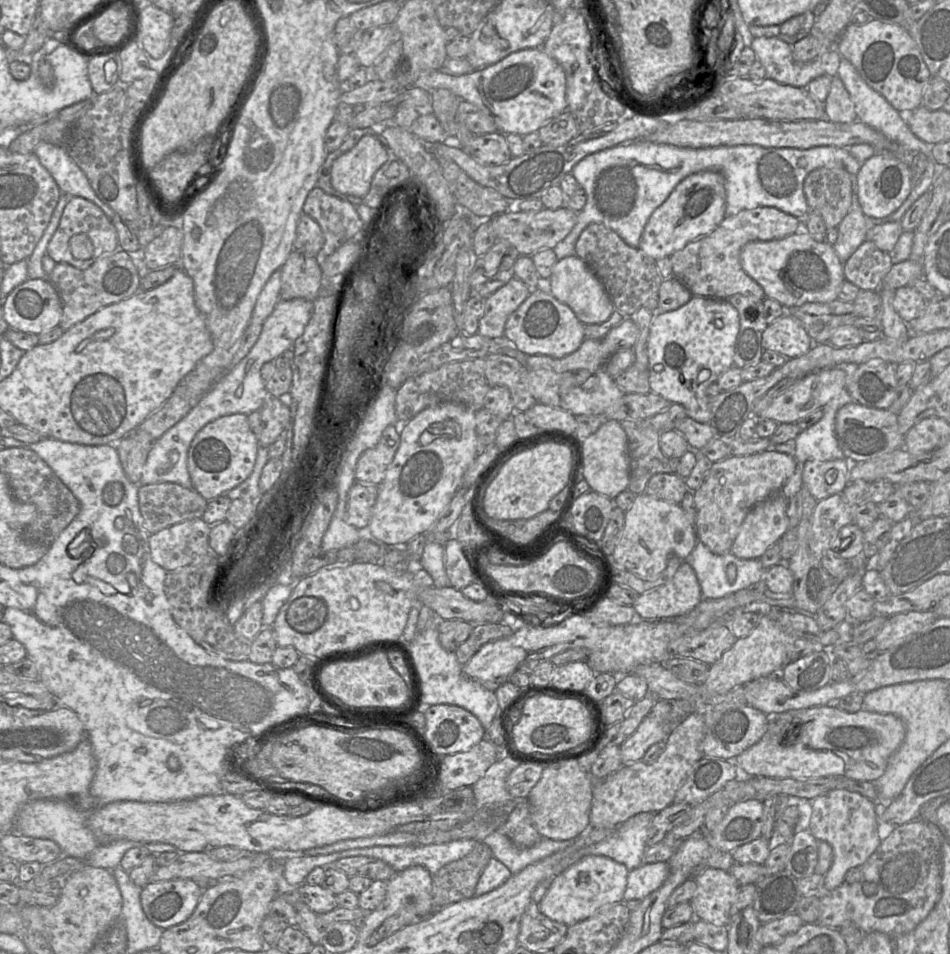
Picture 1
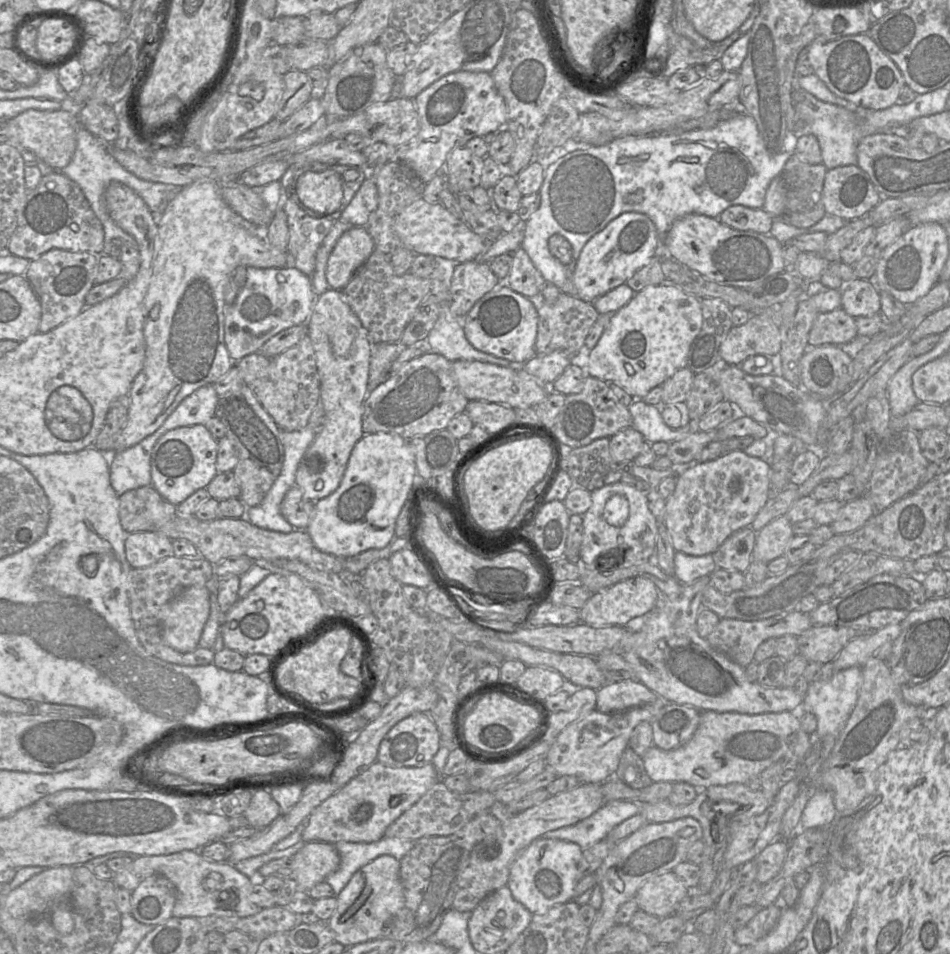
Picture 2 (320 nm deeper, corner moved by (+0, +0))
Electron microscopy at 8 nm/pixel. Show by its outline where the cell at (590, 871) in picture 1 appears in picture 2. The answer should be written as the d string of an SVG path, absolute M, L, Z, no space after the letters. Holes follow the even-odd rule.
M537 838L513 862L506 886L514 899L532 914L544 914L555 905L573 901L582 855L583 849L576 843Z

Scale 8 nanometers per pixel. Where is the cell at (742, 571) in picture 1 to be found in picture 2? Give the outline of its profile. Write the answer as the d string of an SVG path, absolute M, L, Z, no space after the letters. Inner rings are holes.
M677 551L674 563L674 576L682 584L695 582L699 578L709 576L717 569L711 554L694 556Z

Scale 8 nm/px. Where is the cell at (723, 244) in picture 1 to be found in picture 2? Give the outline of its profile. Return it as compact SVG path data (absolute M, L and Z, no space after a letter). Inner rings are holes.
M733 205L725 209L718 217L724 224L738 230L752 230L769 234L775 220L763 208L750 208L744 205Z

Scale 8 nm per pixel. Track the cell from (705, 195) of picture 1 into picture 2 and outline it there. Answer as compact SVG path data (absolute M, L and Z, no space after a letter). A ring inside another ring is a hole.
M638 212L619 215L582 248L572 271L577 297L593 303L598 297L626 283L658 254L660 245L660 235L647 215Z

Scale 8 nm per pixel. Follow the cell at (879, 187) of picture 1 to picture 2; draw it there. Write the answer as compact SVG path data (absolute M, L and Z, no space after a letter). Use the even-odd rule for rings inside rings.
M857 164L829 169L825 175L822 201L827 214L851 221L864 216L882 199L868 174Z

